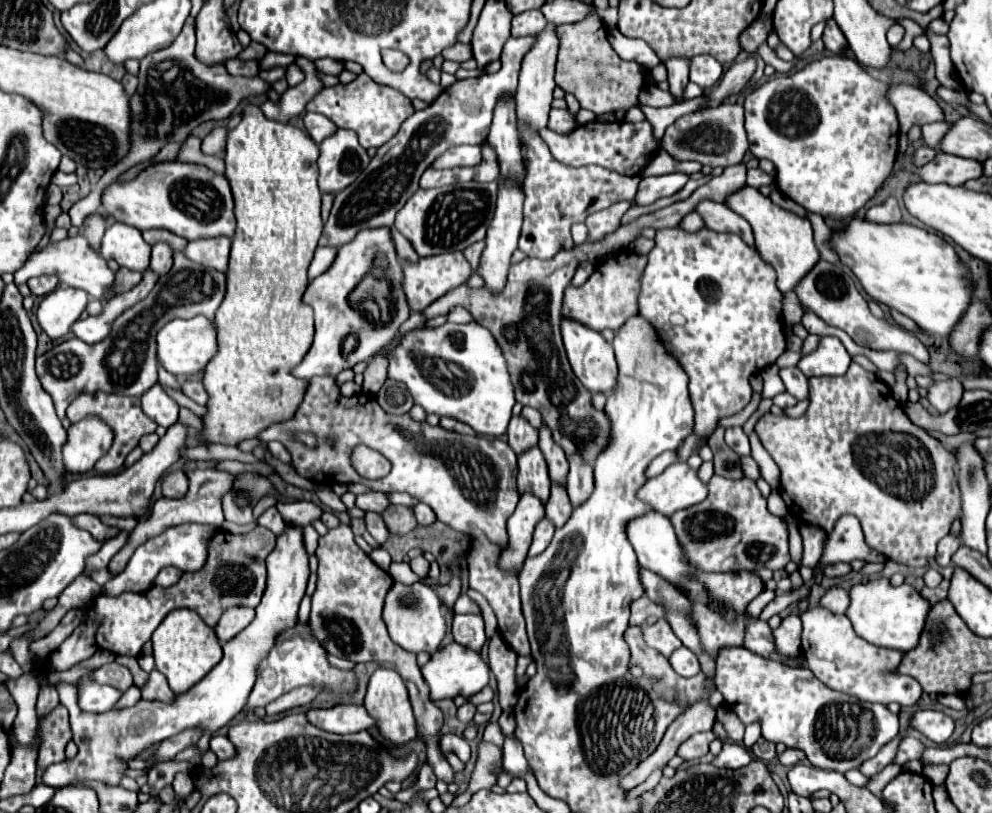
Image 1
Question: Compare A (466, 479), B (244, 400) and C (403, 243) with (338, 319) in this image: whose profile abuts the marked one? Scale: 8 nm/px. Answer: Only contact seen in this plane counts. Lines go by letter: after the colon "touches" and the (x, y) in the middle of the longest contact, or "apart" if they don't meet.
A: touches (321, 376)
B: touches (312, 339)
C: touches (393, 244)

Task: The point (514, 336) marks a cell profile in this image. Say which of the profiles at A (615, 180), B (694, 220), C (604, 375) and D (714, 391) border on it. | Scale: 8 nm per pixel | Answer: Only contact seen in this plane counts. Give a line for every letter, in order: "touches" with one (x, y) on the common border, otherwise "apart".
A: touches (549, 258)
B: touches (685, 216)
C: touches (568, 360)
D: touches (667, 227)

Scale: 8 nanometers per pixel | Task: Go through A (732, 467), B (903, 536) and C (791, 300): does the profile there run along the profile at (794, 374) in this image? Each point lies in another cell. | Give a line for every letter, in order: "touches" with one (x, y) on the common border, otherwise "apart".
A: apart
B: touches (809, 387)
C: apart

